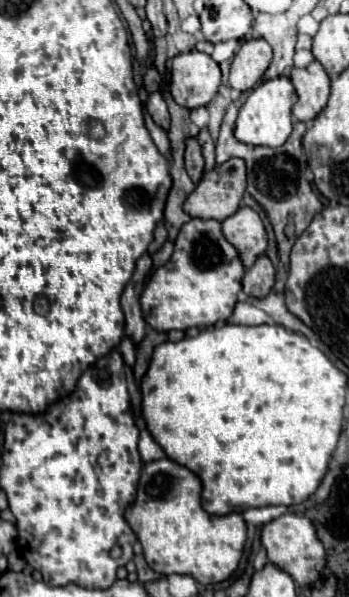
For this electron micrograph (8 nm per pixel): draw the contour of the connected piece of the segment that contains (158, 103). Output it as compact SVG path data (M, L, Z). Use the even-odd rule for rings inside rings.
M155 91L155 93L149 95L149 99L147 99L147 111L151 113L153 121L159 127L163 127L165 131L169 129L169 111L167 111L167 105L165 105L165 101L163 101L163 97L161 97L159 91Z

